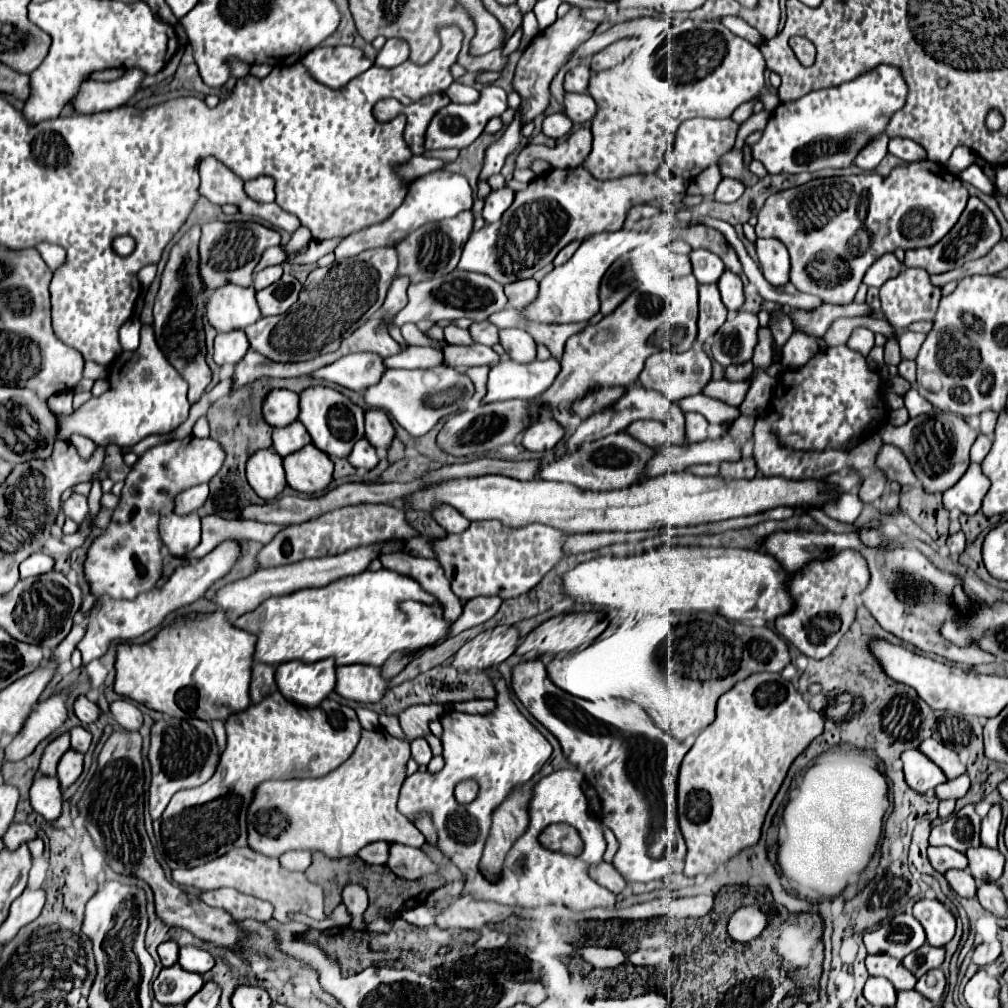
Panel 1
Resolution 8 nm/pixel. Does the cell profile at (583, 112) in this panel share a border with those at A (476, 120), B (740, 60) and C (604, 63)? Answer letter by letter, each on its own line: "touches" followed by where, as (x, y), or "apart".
A: apart
B: touches (596, 103)
C: apart

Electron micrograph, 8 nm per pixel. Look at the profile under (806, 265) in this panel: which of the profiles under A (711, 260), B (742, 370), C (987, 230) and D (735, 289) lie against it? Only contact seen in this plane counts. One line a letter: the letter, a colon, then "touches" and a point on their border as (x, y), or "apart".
A: apart
B: apart
C: touches (946, 234)
D: apart

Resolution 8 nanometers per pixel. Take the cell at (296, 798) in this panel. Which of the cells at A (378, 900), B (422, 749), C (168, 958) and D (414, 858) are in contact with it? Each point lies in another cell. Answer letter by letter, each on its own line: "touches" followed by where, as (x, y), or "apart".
A: touches (330, 856)
B: touches (410, 748)
C: apart
D: touches (405, 844)

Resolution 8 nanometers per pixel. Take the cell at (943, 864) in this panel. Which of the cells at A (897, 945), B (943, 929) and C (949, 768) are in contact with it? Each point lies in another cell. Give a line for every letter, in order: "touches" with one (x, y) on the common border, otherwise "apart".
A: apart
B: apart
C: apart

